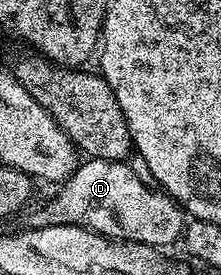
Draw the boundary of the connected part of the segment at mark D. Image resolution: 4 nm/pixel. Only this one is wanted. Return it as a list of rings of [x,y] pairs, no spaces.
[[[86,159],[58,191],[59,198],[43,208],[48,225],[79,225],[109,239],[156,248],[178,241],[184,233],[187,218],[180,204],[168,193],[144,184],[124,161]]]

